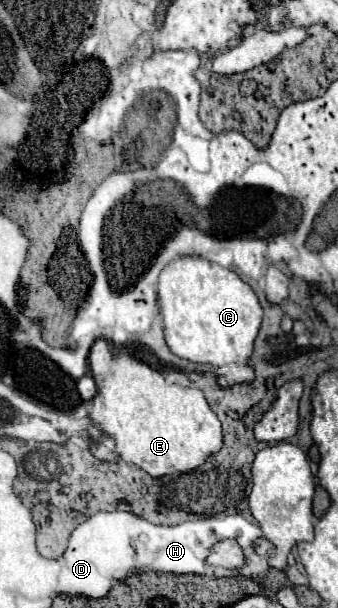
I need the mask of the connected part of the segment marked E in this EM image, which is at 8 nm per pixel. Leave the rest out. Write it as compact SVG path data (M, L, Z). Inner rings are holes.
M97 339L89 353L89 371L97 385L97 395L89 401L89 421L105 431L105 435L114 443L114 453L125 463L137 465L147 471L151 477L163 477L173 473L187 473L205 463L205 459L217 453L223 445L221 423L217 415L207 405L203 393L195 387L181 387L167 383L165 377L151 369L147 363L135 359L125 349L113 347L105 339Z

